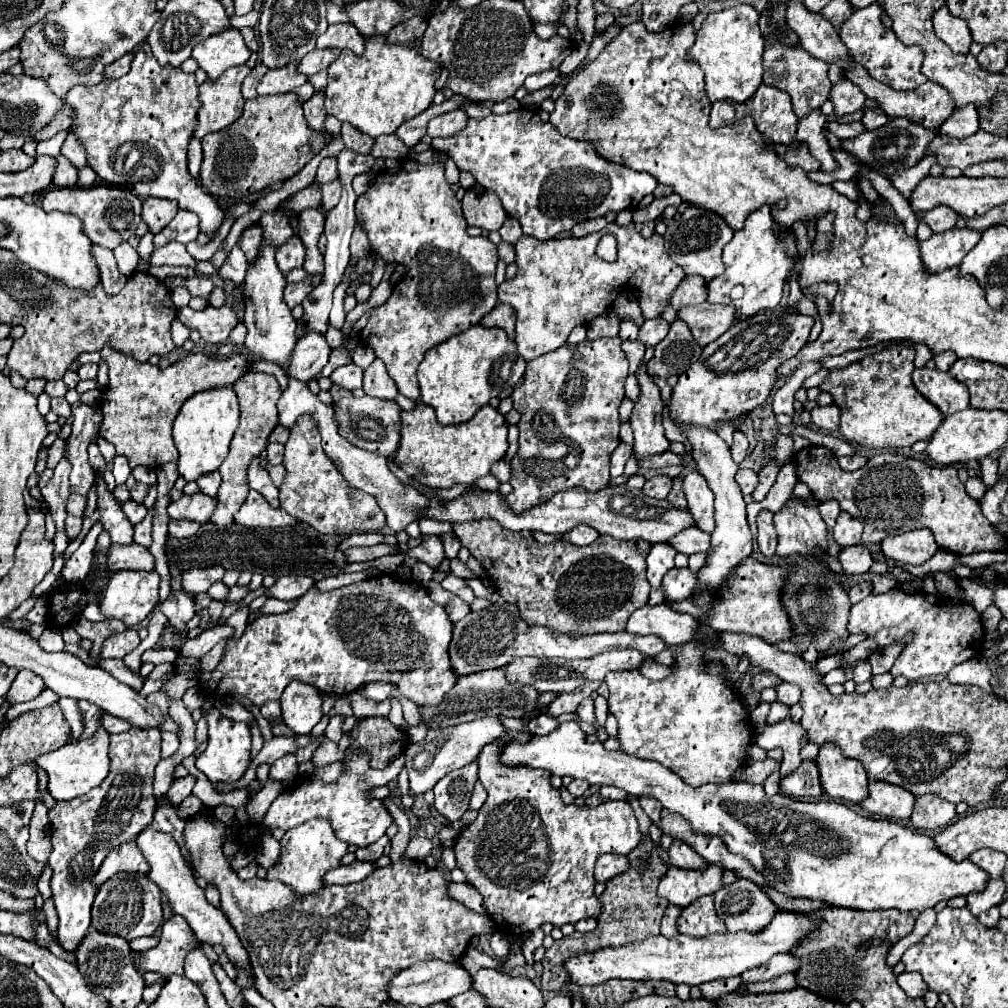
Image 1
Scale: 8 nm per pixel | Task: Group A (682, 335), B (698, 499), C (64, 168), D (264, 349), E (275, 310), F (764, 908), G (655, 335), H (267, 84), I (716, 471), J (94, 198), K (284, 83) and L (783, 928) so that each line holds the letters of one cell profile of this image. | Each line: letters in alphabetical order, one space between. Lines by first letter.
A
B
C
D E
F
G
H K
I
J
L

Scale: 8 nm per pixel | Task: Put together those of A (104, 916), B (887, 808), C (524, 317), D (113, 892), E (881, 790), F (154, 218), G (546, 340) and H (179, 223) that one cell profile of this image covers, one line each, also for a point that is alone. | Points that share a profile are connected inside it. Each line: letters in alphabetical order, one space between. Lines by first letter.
A D
B E
C G
F
H

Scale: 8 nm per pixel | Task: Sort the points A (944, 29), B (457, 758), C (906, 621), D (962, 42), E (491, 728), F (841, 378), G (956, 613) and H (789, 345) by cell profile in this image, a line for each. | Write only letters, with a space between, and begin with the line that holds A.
A D
B E
C G
F
H

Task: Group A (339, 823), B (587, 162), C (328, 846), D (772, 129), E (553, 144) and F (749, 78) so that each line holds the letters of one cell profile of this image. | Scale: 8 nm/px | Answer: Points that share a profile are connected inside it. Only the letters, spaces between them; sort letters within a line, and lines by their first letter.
A
B E
C
D
F

